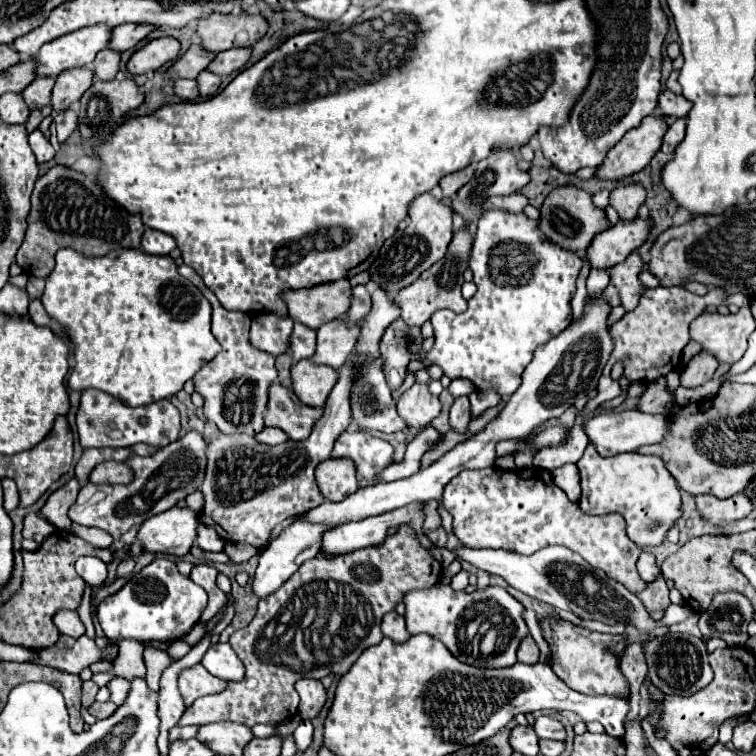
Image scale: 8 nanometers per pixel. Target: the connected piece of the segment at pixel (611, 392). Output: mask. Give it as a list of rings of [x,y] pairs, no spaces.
[[[684,286],[644,288],[638,306],[632,312],[626,312],[622,316],[622,320],[618,320],[616,324],[610,326],[610,338],[614,342],[614,348],[606,366],[604,366],[604,370],[602,370],[602,376],[598,380],[598,394],[592,400],[588,400],[588,404],[578,412],[576,422],[584,424],[586,414],[596,410],[602,402],[620,396],[620,384],[616,380],[612,380],[612,376],[610,376],[610,370],[616,362],[624,364],[624,376],[628,380],[654,382],[660,376],[666,376],[668,372],[672,372],[680,366],[682,348],[690,340],[688,324],[698,314],[702,314],[702,310],[706,306],[710,306],[710,304],[736,304],[736,306],[742,306],[744,302],[746,302],[746,298],[742,294],[732,294],[732,292],[728,292],[726,288],[720,288],[720,286],[710,288],[710,292],[706,296],[692,294]]]

